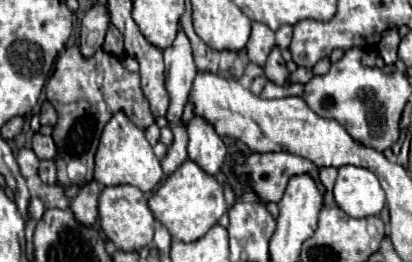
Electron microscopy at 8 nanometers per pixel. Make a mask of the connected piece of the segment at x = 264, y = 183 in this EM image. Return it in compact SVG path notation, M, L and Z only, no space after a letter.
M234 152L230 156L232 160L232 172L238 178L238 182L242 182L244 186L248 186L250 190L254 190L254 194L258 196L260 202L268 204L268 202L278 202L286 190L286 184L292 176L300 176L300 174L308 174L314 178L320 194L324 194L324 186L318 180L318 166L312 164L310 160L290 154L290 152L270 152L270 154L258 154L258 152L250 152L250 154L242 154L242 152Z

